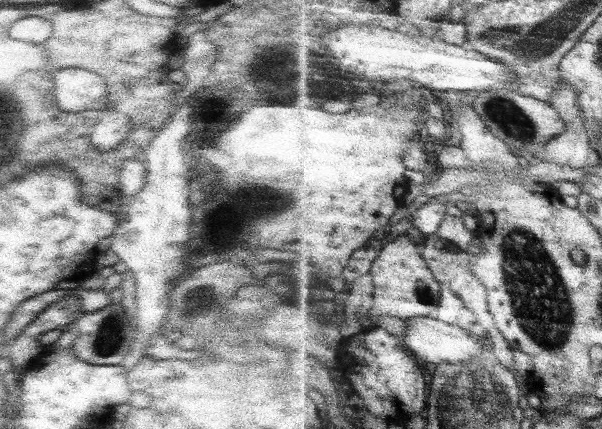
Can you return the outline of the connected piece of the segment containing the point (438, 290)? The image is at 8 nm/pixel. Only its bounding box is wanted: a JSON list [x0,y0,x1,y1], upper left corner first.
[368,232,444,331]

